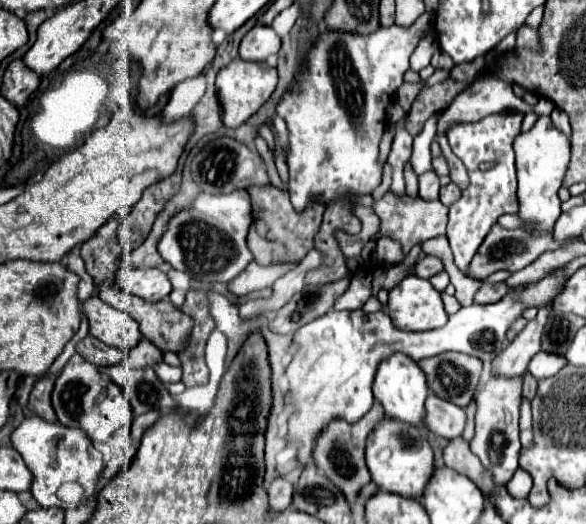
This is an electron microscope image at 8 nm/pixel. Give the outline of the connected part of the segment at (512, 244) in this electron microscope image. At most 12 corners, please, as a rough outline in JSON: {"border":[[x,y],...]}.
{"border":[[491,228],[469,264],[473,278],[517,272],[555,250],[553,234]]}

